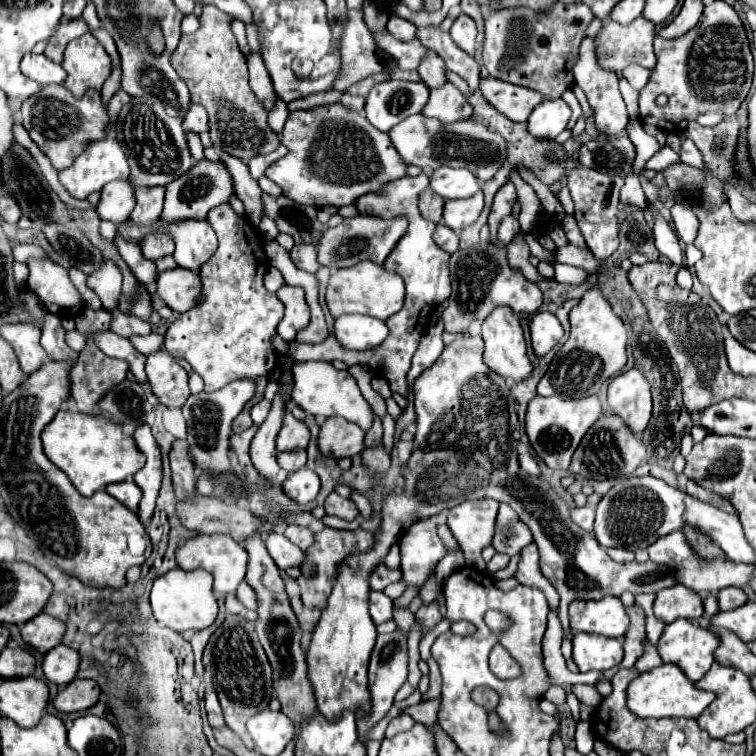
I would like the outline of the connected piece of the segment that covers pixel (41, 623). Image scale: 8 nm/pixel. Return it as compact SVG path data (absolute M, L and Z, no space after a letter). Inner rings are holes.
M39 613L21 627L21 635L25 643L29 643L31 647L35 647L39 653L45 655L47 651L51 651L61 643L65 635L65 623L51 615Z

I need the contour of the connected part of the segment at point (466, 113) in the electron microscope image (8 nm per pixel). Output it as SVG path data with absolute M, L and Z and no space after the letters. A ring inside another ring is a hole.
M447 81L437 89L429 89L429 101L423 109L423 115L435 117L443 123L451 123L457 119L471 117L473 107L469 105L467 97L453 83Z

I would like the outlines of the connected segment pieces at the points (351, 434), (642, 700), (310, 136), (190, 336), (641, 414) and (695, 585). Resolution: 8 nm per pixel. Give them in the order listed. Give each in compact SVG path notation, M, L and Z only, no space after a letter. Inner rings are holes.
M329 417L319 429L317 447L325 457L353 457L363 451L363 437L365 433L359 425L349 423L341 417Z
M661 665L655 667L651 671L639 673L637 679L633 679L629 683L627 689L627 707L633 709L633 713L637 717L655 717L655 719L663 719L663 717L689 717L695 719L701 715L701 711L713 701L713 693L709 691L701 691L697 689L677 665Z
M343 103L289 113L281 131L281 143L299 159L299 165L269 167L265 175L283 189L285 197L299 205L349 205L357 197L377 191L387 181L401 179L407 173L407 165L397 157L389 135L373 129L363 113L353 113Z
M219 205L209 211L207 221L219 237L215 255L201 267L203 297L197 307L179 315L165 333L165 349L185 359L205 381L205 391L217 391L235 379L255 381L253 403L263 399L269 373L277 367L271 337L277 333L277 321L283 317L283 303L263 287L263 275L269 269L265 261L261 233L249 227L231 205Z
M629 369L611 379L607 403L635 435L641 435L651 419L651 385L639 369Z
M681 531L669 533L661 539L657 539L653 545L649 545L649 559L655 563L667 563L677 569L677 581L683 583L685 587L693 591L719 591L725 587L745 587L749 583L749 577L753 573L753 565L743 565L743 563L733 563L729 559L715 559L715 561L705 561L693 553L693 549L687 545L685 535Z

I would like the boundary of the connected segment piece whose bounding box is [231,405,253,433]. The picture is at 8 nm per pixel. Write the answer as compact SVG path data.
M245 405L245 409L235 417L235 421L233 421L233 433L241 433L241 431L245 431L245 429L249 429L251 425L253 425L253 421L251 421L251 415L249 415L249 409L251 409L251 405Z

